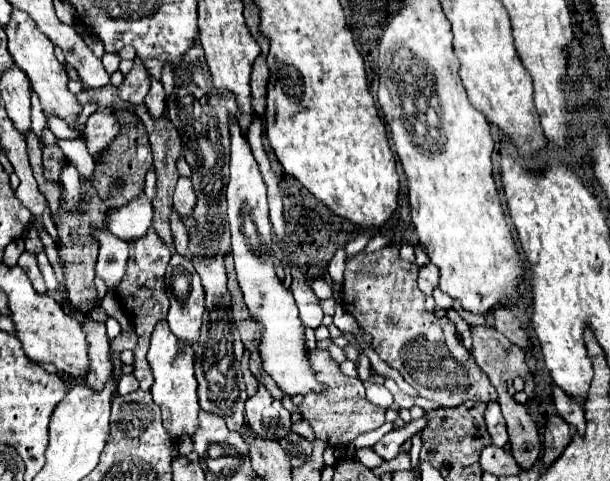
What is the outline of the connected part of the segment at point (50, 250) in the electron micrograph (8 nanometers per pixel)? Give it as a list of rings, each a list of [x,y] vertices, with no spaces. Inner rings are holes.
[[[33,218],[33,226],[35,226],[35,228],[37,228],[37,232],[39,232],[39,238],[41,238],[41,242],[43,242],[44,251],[54,269],[57,281],[59,284],[62,284],[65,279],[63,265],[61,259],[59,258],[53,238],[51,238],[51,236],[49,236],[49,232],[41,226],[41,222],[39,222],[39,220],[35,220],[35,218]]]

